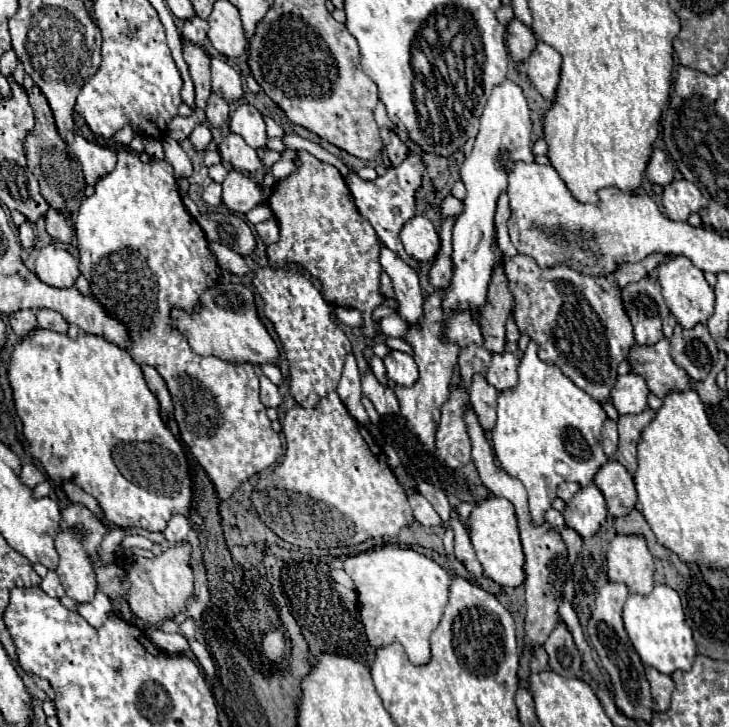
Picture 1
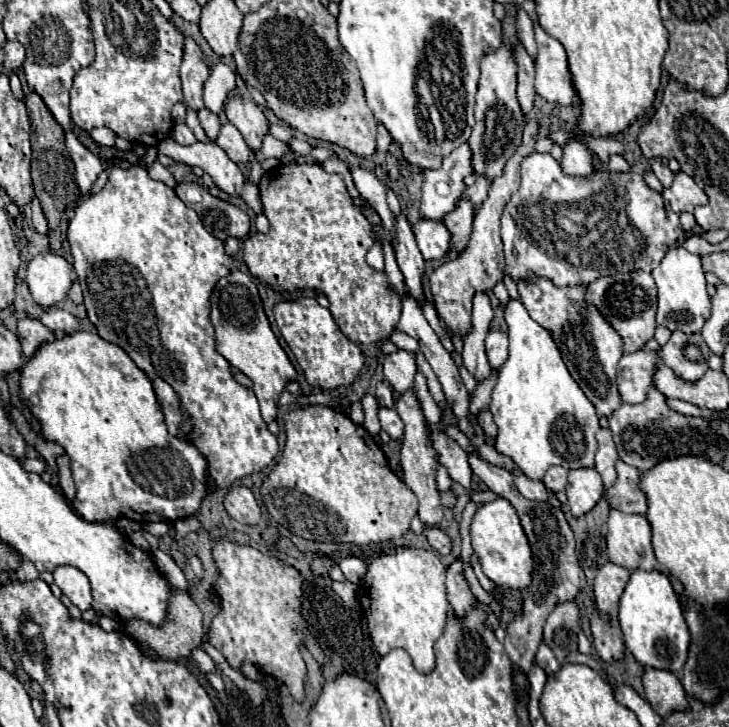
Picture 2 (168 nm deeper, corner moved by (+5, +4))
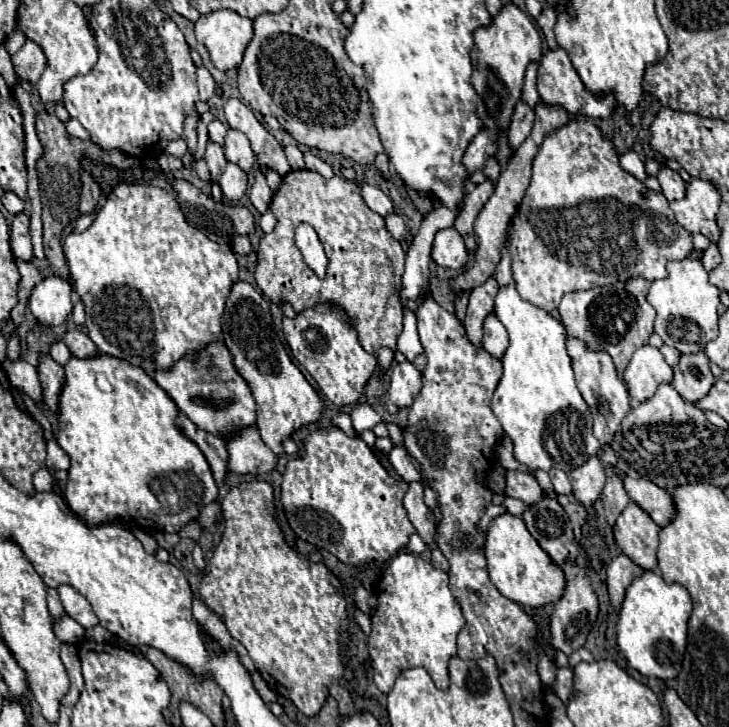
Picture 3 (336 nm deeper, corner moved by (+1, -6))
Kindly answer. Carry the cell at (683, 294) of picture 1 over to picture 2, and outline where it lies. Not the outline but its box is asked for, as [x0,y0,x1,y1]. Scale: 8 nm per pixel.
[652,247,710,335]

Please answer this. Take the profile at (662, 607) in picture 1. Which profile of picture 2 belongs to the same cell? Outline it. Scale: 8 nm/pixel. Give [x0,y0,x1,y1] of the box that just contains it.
[620,569,690,673]

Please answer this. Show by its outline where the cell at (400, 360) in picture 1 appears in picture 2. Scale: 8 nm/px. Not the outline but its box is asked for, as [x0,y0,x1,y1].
[384,349,416,393]

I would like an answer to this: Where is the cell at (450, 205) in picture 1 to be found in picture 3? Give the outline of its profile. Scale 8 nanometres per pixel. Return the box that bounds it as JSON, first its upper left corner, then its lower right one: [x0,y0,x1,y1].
[484,157,500,183]

